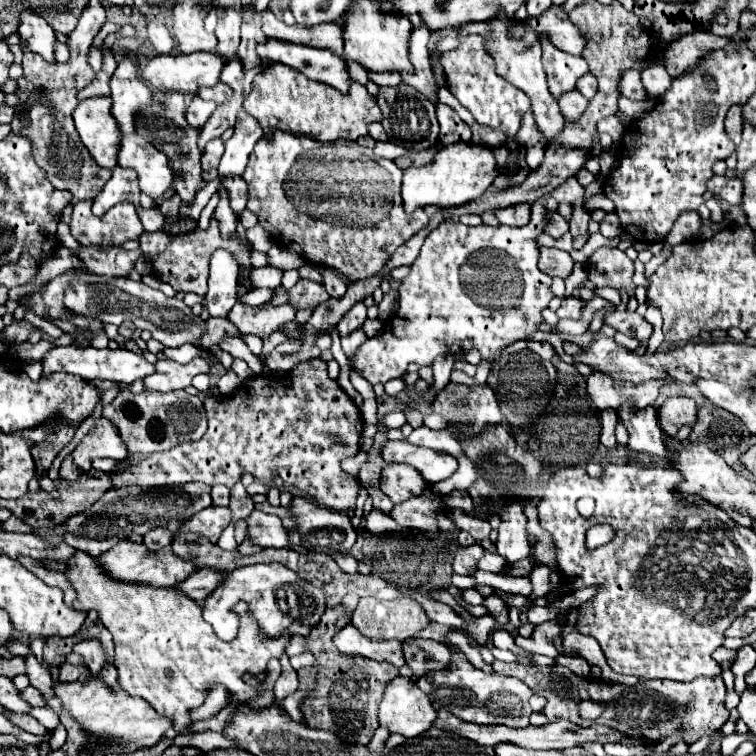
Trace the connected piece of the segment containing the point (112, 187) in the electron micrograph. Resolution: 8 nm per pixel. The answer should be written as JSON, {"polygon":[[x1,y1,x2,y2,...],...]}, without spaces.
{"polygon":[[113,168,113,176,97,194,95,204,93,204,93,214,105,214,111,206,117,202,133,202,135,206,139,204,139,184,137,184,137,172,135,170,125,170,125,168]]}

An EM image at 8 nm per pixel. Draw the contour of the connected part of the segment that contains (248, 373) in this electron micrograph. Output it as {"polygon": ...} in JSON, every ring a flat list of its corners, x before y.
{"polygon":[[234,359,232,370,238,375,242,383,245,382,245,380,249,380,249,378,255,378,256,376,256,374,243,360]]}

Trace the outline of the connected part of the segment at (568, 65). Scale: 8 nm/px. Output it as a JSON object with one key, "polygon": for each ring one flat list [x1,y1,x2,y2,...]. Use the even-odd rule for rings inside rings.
{"polygon":[[541,36,543,48,543,66,549,80,549,90,555,98,559,98,565,90,573,90,577,78,589,72,587,62,581,56,571,56,557,50,547,36]]}

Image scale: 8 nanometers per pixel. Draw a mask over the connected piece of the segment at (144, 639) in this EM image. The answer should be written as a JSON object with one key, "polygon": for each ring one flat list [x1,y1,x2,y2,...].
{"polygon":[[75,552,73,558,65,560,65,566,65,576,77,592,73,608,85,612,97,610,103,626,113,636,115,668,119,670,121,688,145,698,159,714,173,718,173,728,179,734,189,732,189,710,205,700,209,684,227,686,233,692,233,704,257,696,261,686,247,686,241,674,263,672,269,658,279,658,291,640,287,634,279,638,261,634,257,622,249,614,249,606,239,602,233,608,239,616,239,632,235,640,223,642,203,620,203,608,173,586,155,588,115,580,97,558,91,558,87,552]]}

